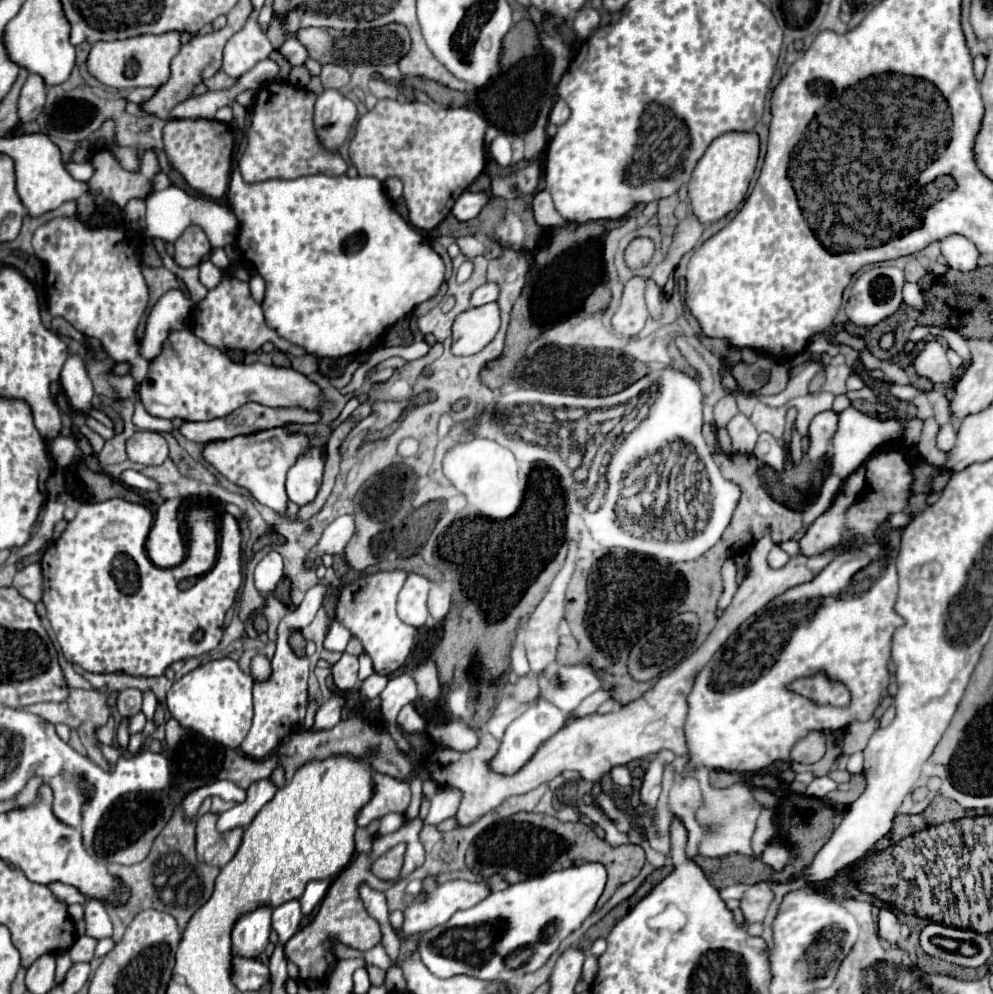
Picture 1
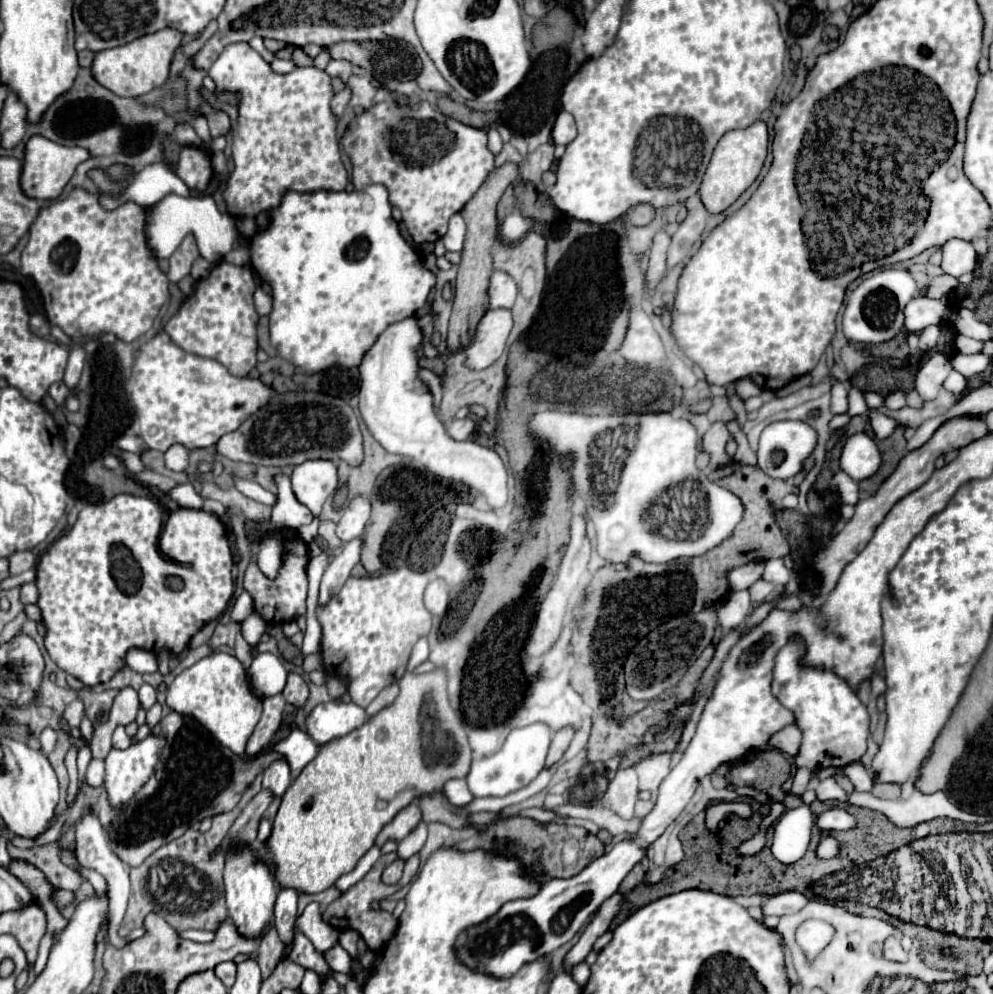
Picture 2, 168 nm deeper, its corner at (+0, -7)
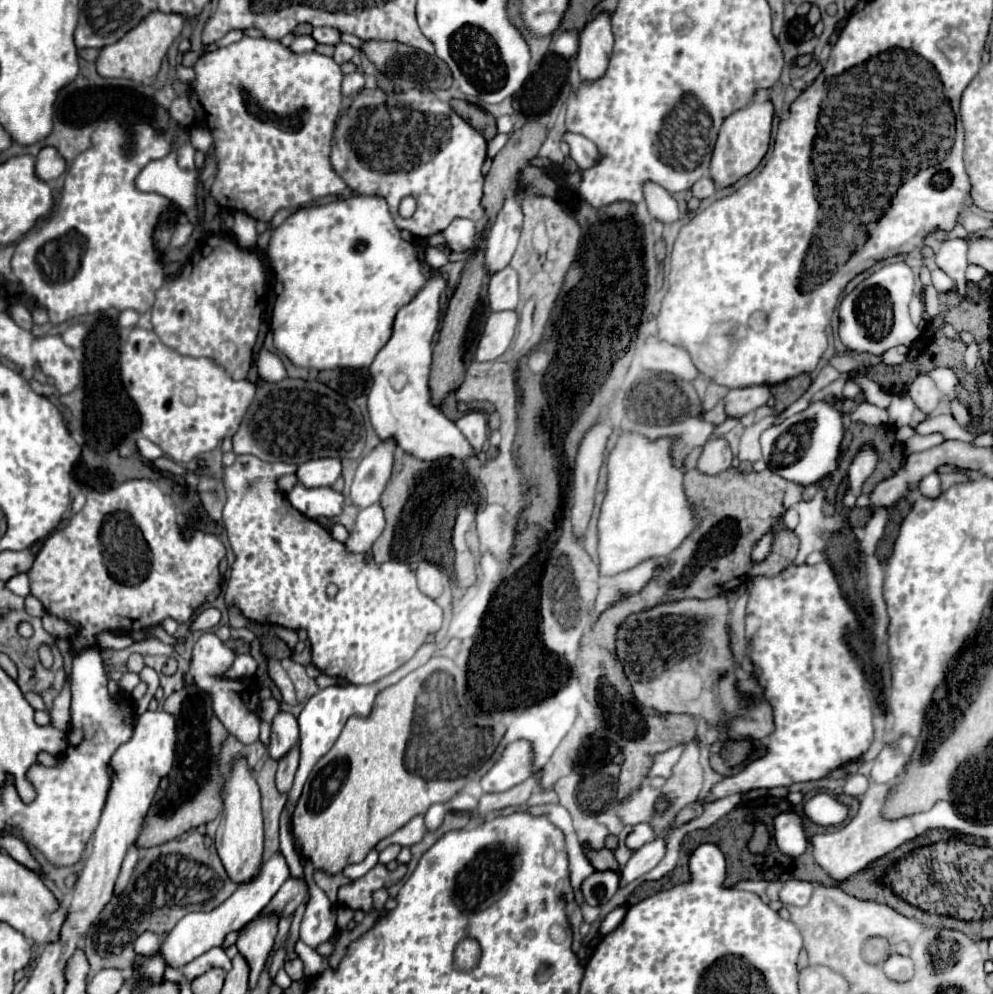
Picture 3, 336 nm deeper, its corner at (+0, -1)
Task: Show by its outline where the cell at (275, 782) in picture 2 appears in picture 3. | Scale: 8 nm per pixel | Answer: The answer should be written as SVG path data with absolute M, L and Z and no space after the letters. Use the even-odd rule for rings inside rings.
M279 711L271 725L271 743L269 743L269 757L281 761L299 741L297 719L285 711Z

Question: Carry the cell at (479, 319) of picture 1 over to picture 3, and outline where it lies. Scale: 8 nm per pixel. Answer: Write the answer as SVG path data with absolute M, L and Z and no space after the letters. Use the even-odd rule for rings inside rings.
M515 311L491 313L485 323L475 359L477 361L495 361L497 357L501 357L511 343L515 327L517 327L517 313Z

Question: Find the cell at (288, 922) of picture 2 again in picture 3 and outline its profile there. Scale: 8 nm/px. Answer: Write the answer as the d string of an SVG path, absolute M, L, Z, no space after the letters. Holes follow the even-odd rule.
M303 941L295 943L295 953L301 957L303 965L305 965L305 977L317 977L323 971L327 971L329 967L329 959L321 957L319 953L315 953L311 947L307 947Z

